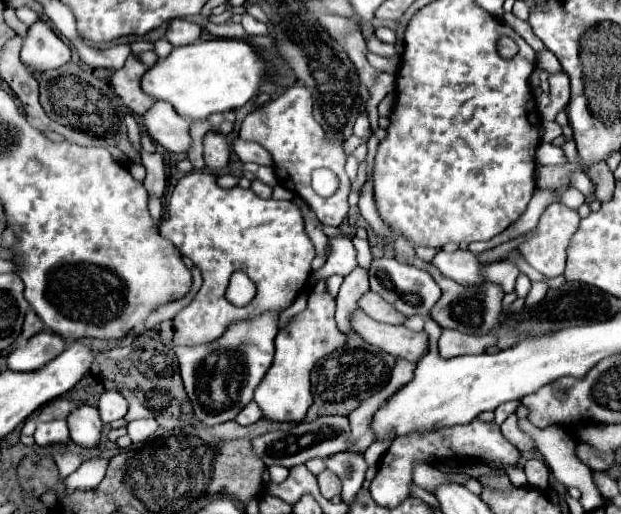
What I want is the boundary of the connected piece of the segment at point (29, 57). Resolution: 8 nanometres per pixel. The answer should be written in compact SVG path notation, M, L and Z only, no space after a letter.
M36 22L30 26L24 46L20 50L20 60L26 68L34 72L48 72L66 64L72 56L68 44L64 44L46 22Z

